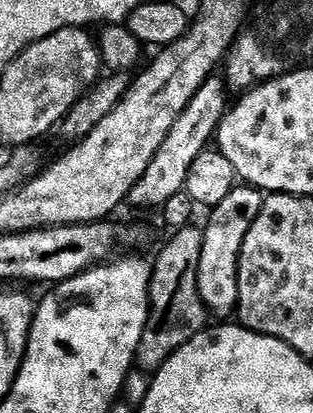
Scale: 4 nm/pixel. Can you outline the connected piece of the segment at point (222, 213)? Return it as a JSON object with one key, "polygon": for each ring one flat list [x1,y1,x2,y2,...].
{"polygon":[[238,186,219,202,219,206,208,213,209,221,203,224,203,254,199,254,197,281,199,294,210,317,225,322,236,313,239,296,239,258,241,247,247,238,247,230,259,218,259,210,265,205,261,189]]}

